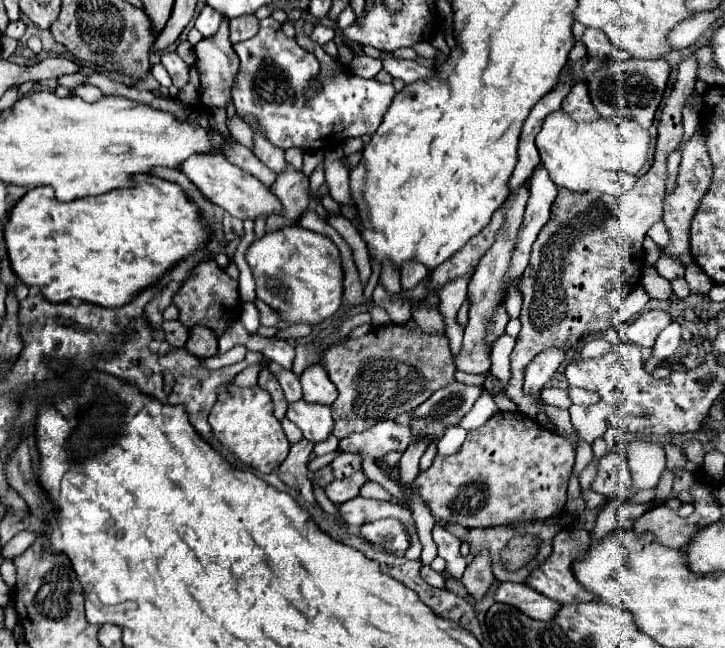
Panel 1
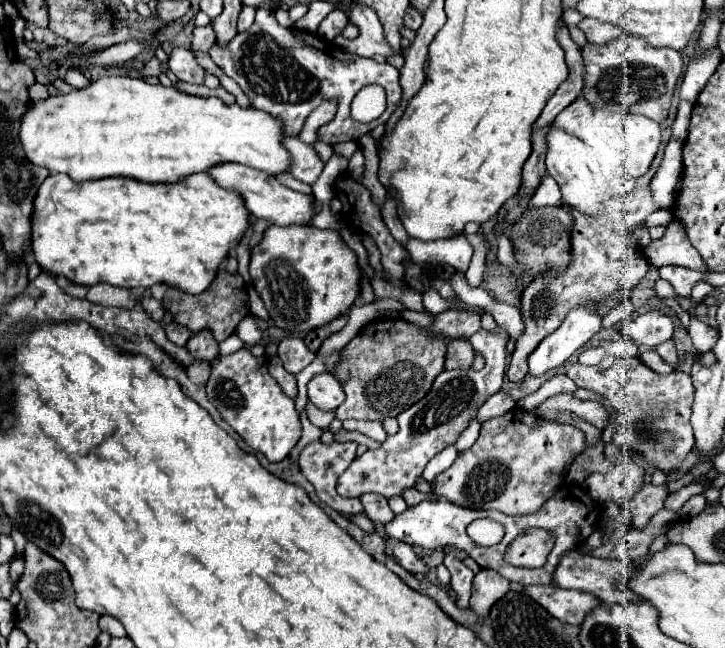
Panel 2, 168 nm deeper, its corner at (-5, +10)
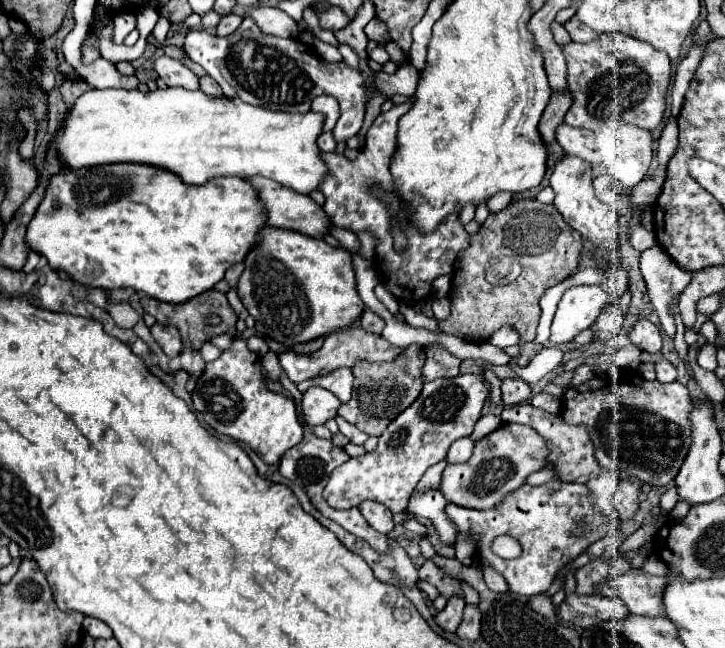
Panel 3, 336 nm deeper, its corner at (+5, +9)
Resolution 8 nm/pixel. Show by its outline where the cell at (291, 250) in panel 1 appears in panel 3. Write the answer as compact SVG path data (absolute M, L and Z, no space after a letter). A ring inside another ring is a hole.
M265 227L257 235L255 247L245 257L245 271L239 279L239 299L247 307L249 315L257 321L255 329L271 339L277 339L285 347L305 343L315 337L325 337L341 327L353 323L365 309L355 289L355 273L351 265L351 253L341 247L331 247L323 239L315 239L289 229Z

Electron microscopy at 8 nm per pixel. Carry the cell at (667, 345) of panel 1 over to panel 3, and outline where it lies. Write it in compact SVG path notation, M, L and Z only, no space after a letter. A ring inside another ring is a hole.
M661 359L659 363L655 363L655 371L657 371L657 381L661 383L671 383L677 379L677 371L667 359Z

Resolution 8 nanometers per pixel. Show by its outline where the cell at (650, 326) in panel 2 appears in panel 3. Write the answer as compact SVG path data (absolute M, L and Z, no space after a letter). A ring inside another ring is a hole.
M641 319L633 325L633 329L629 331L629 339L633 345L637 345L641 351L649 351L649 353L657 353L661 351L661 331L655 323L651 323L649 319Z

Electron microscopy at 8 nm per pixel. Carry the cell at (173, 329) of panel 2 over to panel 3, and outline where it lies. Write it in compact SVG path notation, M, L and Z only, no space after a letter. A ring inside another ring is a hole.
M155 323L151 327L151 335L159 343L159 347L165 351L167 357L177 357L181 353L183 345L181 345L181 335L179 335L177 327Z

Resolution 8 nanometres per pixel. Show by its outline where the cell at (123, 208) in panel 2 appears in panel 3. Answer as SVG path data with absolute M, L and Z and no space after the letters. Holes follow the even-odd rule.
M99 165L93 169L77 169L77 171L61 171L49 179L45 197L41 205L37 207L37 213L33 221L29 223L29 229L25 233L25 243L31 247L31 251L37 251L39 255L47 257L51 269L67 273L69 279L83 283L87 287L99 287L105 291L111 289L121 289L121 287L131 287L135 291L143 291L149 297L155 297L159 301L167 303L183 303L185 299L193 299L195 295L213 289L217 281L223 279L225 271L241 261L247 251L255 245L259 229L265 225L265 209L257 199L255 189L249 185L249 181L243 181L241 177L221 177L209 181L209 185L185 185L179 177L165 169L153 169L149 165Z

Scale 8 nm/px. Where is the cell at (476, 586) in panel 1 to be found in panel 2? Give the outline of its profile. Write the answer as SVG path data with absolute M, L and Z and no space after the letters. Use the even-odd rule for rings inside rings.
M481 570L473 578L473 594L471 594L471 610L479 618L487 618L491 606L509 592L509 580L499 576L495 570Z

